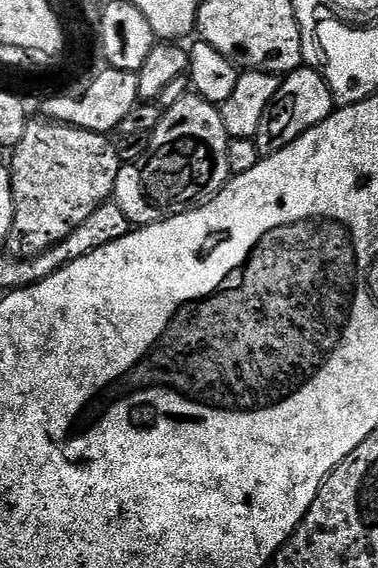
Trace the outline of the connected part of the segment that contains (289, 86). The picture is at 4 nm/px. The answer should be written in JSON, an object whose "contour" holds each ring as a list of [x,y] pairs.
{"contour":[[[302,65],[296,67],[291,74],[282,78],[279,93],[271,97],[271,105],[263,109],[263,121],[259,121],[257,130],[257,148],[261,156],[274,155],[279,149],[291,145],[307,129],[319,125],[335,110],[333,94],[327,81],[315,68]]]}

